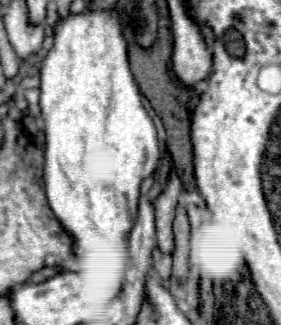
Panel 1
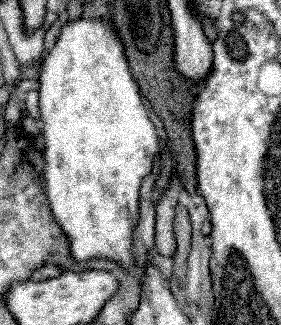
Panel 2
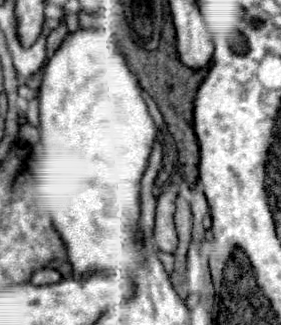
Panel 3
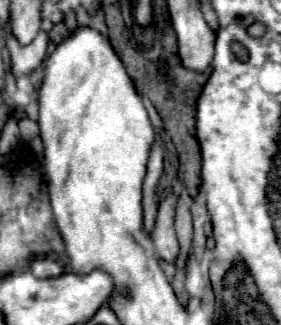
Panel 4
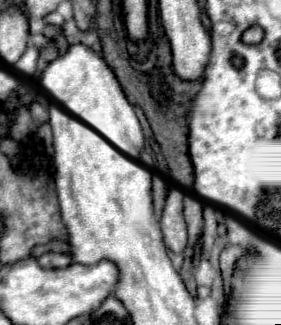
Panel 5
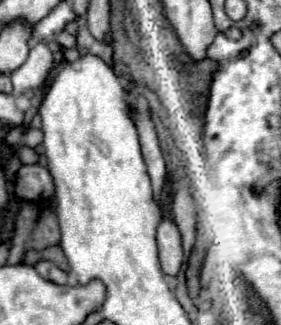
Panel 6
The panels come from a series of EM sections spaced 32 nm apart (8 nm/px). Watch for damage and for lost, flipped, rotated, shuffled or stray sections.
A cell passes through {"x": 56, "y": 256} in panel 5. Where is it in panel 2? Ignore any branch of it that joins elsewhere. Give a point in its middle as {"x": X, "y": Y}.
{"x": 45, "y": 272}

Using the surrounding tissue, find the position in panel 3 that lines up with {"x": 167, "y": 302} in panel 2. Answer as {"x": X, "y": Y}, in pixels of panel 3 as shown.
{"x": 167, "y": 296}

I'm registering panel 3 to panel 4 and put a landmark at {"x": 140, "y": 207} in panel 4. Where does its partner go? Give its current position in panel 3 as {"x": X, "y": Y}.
{"x": 139, "y": 201}

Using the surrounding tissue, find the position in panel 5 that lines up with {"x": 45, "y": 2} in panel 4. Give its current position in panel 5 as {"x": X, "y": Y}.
{"x": 36, "y": 15}

